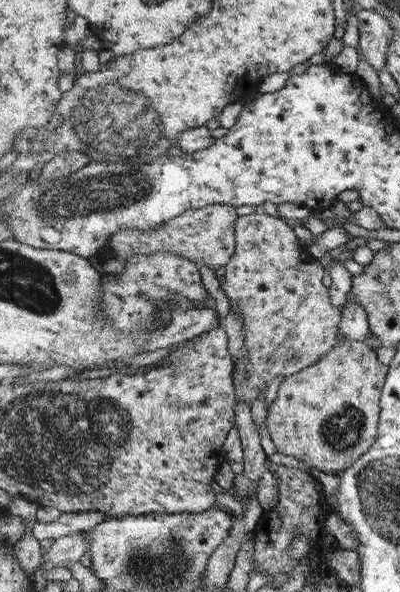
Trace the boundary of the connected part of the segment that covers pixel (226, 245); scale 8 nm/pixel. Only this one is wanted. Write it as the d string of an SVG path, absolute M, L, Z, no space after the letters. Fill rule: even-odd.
M217 203L201 209L191 209L173 217L163 224L163 229L155 230L155 237L137 239L137 256L152 255L157 252L173 252L202 266L211 266L217 270L226 266L233 258L237 247L235 224L238 219L234 206Z

